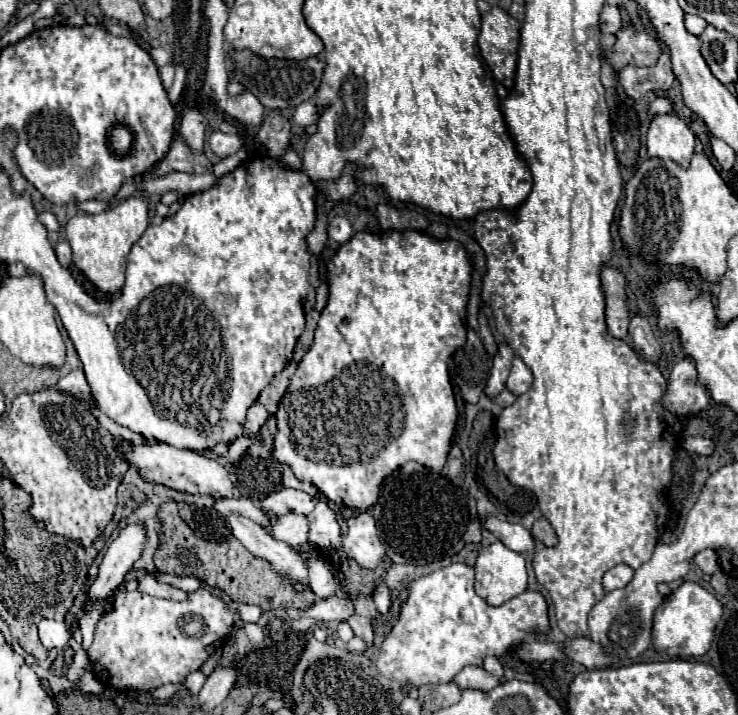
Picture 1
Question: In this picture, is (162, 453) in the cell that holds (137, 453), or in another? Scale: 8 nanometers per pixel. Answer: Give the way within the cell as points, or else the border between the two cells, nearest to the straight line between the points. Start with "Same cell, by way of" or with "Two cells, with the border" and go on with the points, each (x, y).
Same cell, by way of (149, 456)

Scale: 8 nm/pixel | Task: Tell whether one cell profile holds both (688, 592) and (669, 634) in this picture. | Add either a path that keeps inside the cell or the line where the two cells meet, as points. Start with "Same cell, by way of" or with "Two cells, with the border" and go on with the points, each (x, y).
Same cell, by way of (679, 619), (672, 634)

